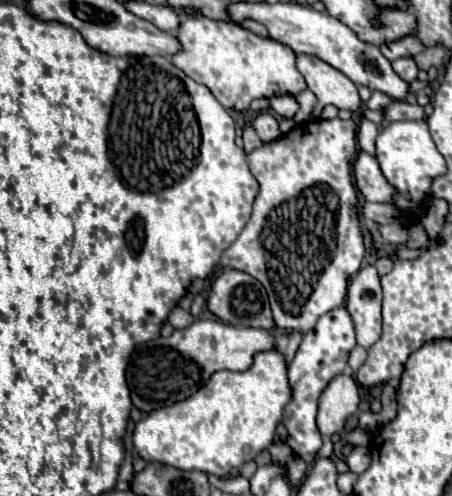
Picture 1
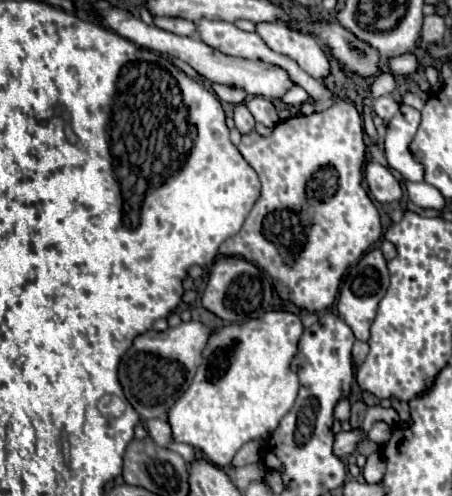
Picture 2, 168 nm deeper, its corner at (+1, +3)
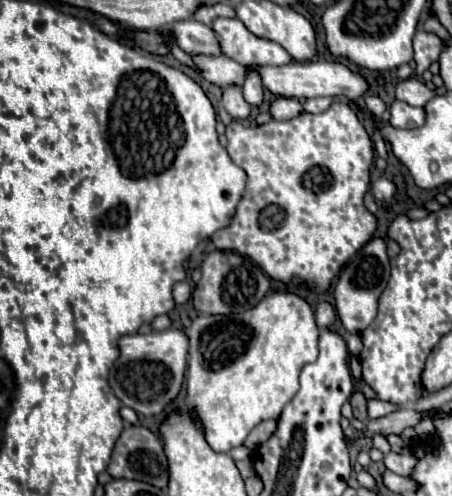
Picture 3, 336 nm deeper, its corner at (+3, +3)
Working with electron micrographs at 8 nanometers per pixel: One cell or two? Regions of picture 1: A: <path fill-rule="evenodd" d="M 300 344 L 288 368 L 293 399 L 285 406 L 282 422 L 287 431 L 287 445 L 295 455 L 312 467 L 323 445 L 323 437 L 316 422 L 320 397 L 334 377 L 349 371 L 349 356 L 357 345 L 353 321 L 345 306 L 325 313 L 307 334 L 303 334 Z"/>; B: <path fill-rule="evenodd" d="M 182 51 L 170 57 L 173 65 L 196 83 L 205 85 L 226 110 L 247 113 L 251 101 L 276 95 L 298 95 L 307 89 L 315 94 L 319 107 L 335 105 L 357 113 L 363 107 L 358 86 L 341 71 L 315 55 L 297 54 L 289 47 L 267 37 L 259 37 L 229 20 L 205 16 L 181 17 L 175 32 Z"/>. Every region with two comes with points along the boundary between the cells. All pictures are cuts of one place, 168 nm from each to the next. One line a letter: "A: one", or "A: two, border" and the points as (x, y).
A: one
B: two, border (295, 53), (296, 70), (304, 78), (308, 88)

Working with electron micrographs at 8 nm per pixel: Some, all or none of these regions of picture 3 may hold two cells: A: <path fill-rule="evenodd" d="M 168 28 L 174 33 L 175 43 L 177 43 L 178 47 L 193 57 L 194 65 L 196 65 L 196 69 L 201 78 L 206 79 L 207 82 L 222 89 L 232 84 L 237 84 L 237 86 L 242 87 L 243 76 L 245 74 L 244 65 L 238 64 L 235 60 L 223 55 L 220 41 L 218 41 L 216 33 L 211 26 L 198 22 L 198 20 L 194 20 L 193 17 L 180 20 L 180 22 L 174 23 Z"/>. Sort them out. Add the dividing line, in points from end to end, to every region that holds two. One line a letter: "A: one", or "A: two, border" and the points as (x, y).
A: two, border (222, 55), (201, 54), (193, 57)

